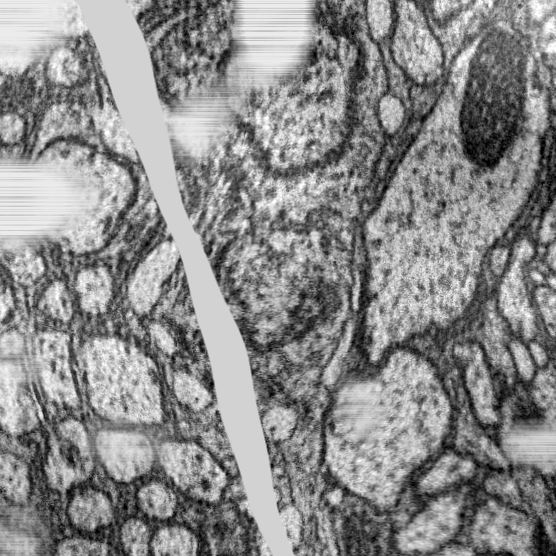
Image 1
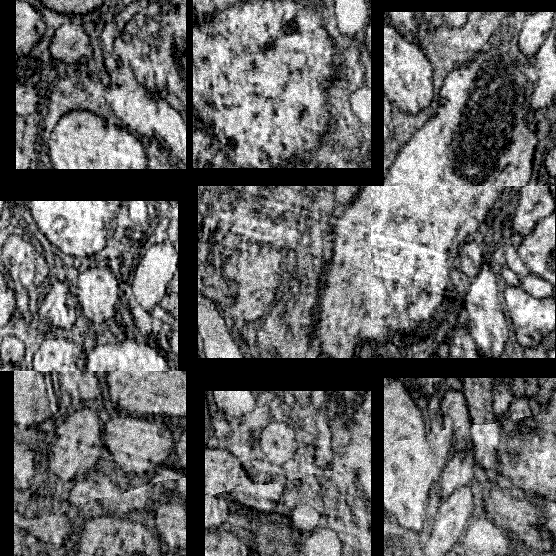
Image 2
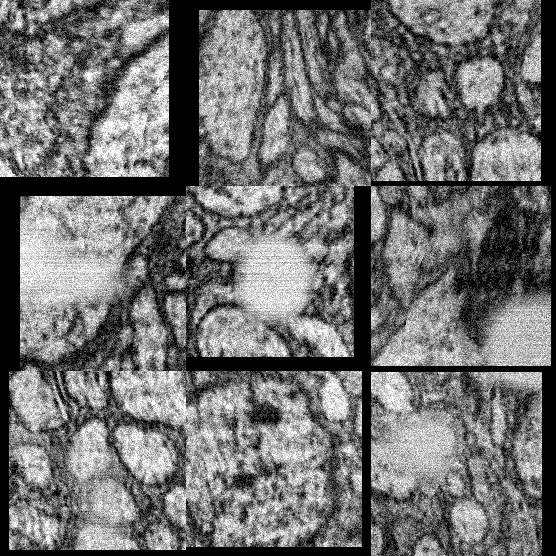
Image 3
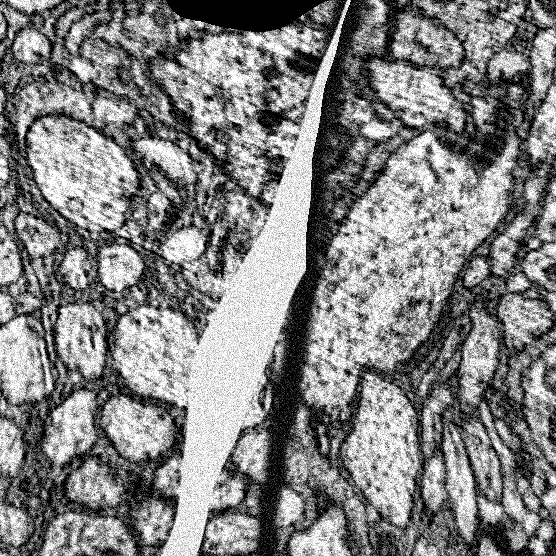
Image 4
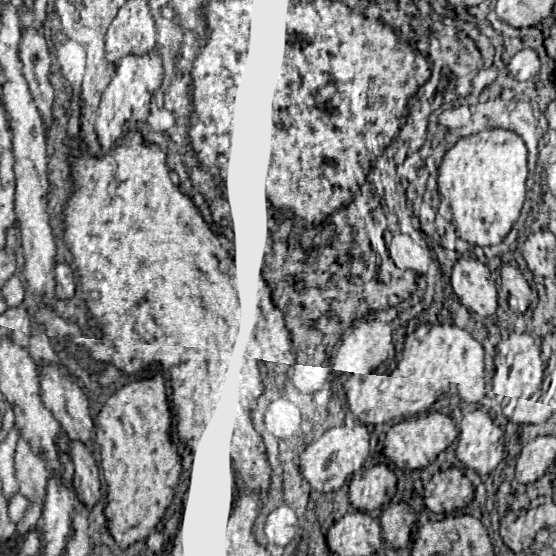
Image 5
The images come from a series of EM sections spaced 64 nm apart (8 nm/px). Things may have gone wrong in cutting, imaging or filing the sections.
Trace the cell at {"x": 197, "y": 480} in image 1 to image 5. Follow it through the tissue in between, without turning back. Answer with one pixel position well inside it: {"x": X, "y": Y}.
{"x": 328, "y": 464}

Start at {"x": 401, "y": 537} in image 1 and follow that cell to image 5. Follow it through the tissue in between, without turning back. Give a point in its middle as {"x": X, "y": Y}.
{"x": 85, "y": 476}

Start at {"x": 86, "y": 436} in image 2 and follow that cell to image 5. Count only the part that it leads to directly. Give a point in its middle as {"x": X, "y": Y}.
{"x": 480, "y": 445}

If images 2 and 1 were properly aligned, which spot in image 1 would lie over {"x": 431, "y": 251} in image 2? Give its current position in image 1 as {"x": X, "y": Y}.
{"x": 463, "y": 256}

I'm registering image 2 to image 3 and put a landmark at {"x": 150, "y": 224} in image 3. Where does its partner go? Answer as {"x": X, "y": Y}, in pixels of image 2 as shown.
{"x": 483, "y": 211}

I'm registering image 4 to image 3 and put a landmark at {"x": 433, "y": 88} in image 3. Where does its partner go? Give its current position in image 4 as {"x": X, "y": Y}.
{"x": 77, "y": 263}

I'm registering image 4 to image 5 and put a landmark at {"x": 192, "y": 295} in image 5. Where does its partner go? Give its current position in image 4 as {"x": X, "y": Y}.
{"x": 366, "y": 300}

